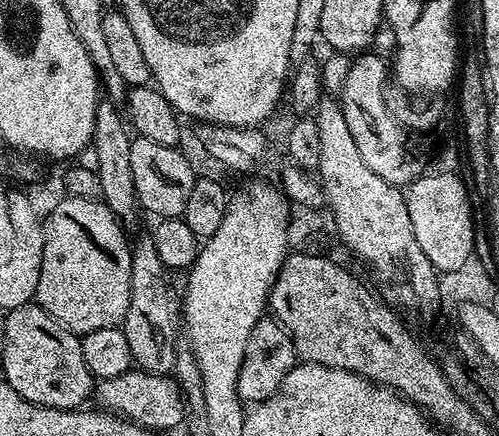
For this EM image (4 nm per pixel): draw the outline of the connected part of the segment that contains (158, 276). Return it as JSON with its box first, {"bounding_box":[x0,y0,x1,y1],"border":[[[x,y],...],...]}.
{"bounding_box":[121,234,177,375],"border":[[[143,234],[136,242],[134,239],[131,247],[130,300],[121,328],[125,332],[136,367],[151,374],[168,375],[174,369],[177,349],[173,310],[165,278],[167,269],[161,264],[149,234]]]}

